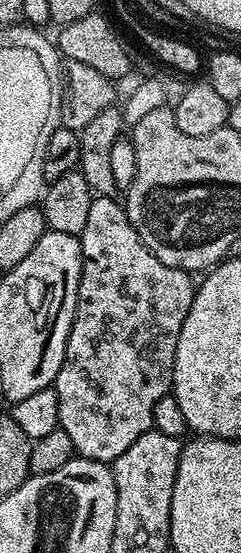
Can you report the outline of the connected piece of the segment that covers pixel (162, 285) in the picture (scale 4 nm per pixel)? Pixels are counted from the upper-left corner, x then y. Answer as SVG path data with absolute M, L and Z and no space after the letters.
M95 196L89 206L89 218L85 221L85 230L79 236L83 261L81 262L81 282L77 290L75 317L73 318L73 326L69 330L65 358L61 362L61 370L53 385L57 394L59 427L65 430L65 434L69 434L69 439L72 440L76 453L82 459L100 460L105 465L110 465L118 456L125 454L125 450L129 450L129 446L133 446L133 442L137 442L137 438L141 434L152 431L153 406L157 406L157 401L168 395L173 388L177 338L181 338L181 326L185 326L185 318L193 306L197 287L196 281L191 281L194 280L192 273L173 266L165 266L165 262L161 262L150 252L145 246L141 234L137 234L133 222L129 222L126 207L120 201L118 204L117 201L115 196Z

